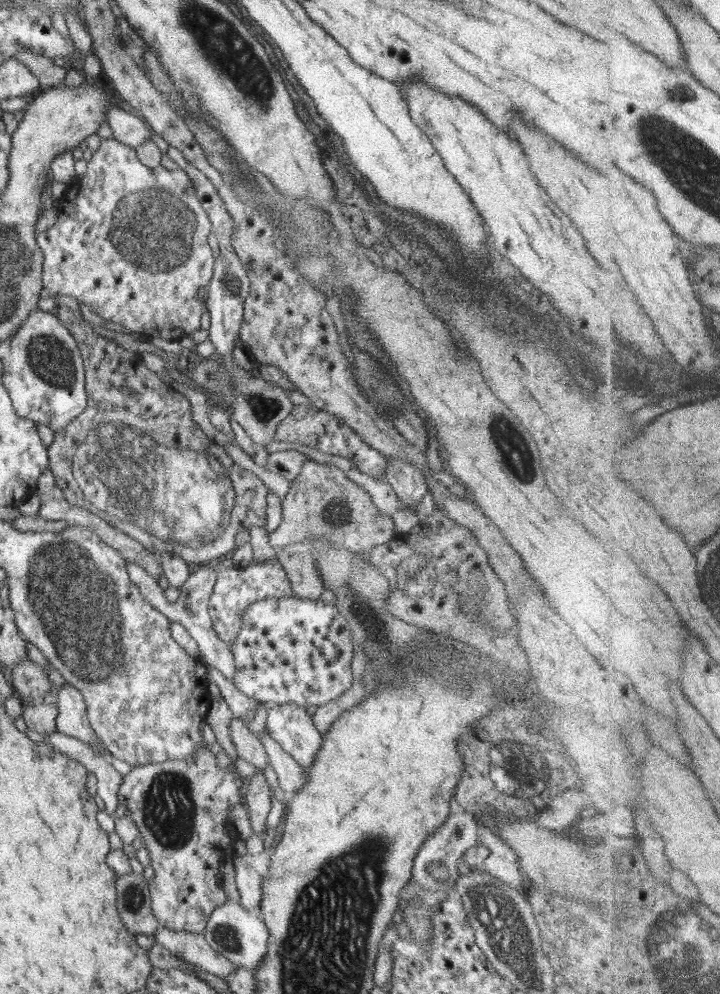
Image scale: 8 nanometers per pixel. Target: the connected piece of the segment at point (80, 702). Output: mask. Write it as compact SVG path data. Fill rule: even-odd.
M66 683L58 688L56 699L58 716L56 717L57 731L66 736L73 736L76 740L90 746L106 750L100 737L92 728L88 720L86 703L81 692Z

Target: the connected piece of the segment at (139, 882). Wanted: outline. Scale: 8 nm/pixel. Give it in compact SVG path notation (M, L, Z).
M126 873L116 880L117 911L124 927L134 934L150 935L160 925L152 913L149 882L142 874Z

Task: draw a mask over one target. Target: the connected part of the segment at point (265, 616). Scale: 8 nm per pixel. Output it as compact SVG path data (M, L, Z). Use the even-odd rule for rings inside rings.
M296 596L256 601L242 614L242 628L231 645L234 653L234 678L232 682L248 698L265 704L294 703L298 706L320 706L340 698L352 686L352 658L354 648L350 639L350 625L336 609L336 605L325 604L321 598L310 600Z

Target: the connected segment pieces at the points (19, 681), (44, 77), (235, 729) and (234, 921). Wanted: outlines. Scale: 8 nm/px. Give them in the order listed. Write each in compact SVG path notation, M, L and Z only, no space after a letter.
M32 660L18 662L9 675L12 688L24 704L30 700L36 702L49 701L48 694L51 694L51 684L48 676L43 672L42 667Z
M20 50L16 54L16 60L23 63L34 75L41 86L60 86L66 78L68 67L56 66L52 59L45 58L32 50Z
M237 717L230 720L230 737L232 737L238 758L256 766L260 772L268 768L270 764L268 751L249 731L246 720Z
M228 900L210 915L204 930L206 942L238 967L254 971L268 953L268 928L257 912L244 909L240 903Z

